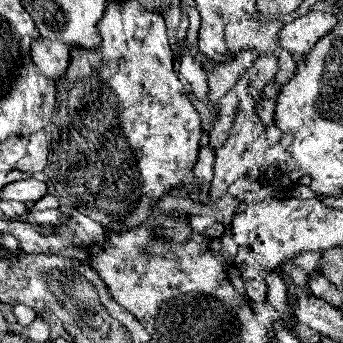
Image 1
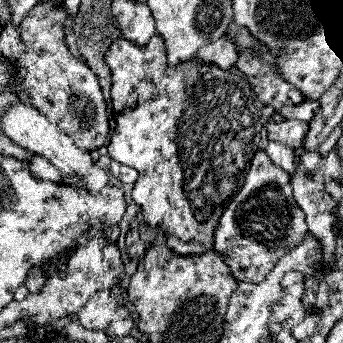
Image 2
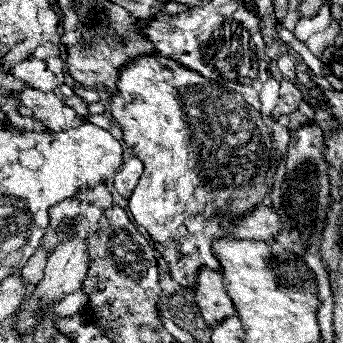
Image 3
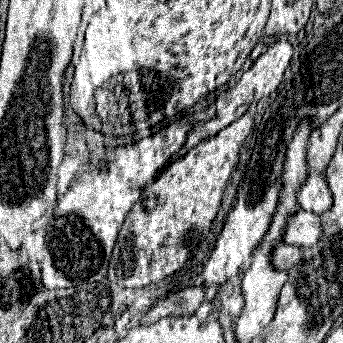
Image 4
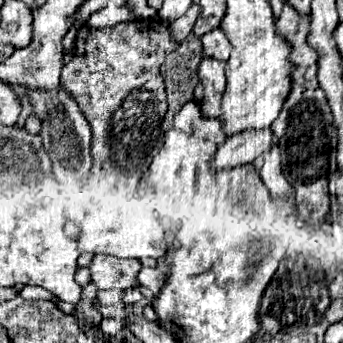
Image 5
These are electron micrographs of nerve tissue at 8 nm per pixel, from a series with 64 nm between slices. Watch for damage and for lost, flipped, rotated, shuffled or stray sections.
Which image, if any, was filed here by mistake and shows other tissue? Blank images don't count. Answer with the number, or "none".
4

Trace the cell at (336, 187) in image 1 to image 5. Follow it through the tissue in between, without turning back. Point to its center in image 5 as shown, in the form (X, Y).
(42, 213)

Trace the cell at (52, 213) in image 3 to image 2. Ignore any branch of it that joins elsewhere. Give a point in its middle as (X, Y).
(42, 169)

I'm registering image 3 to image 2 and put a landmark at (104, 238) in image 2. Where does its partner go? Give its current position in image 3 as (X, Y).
(73, 121)

